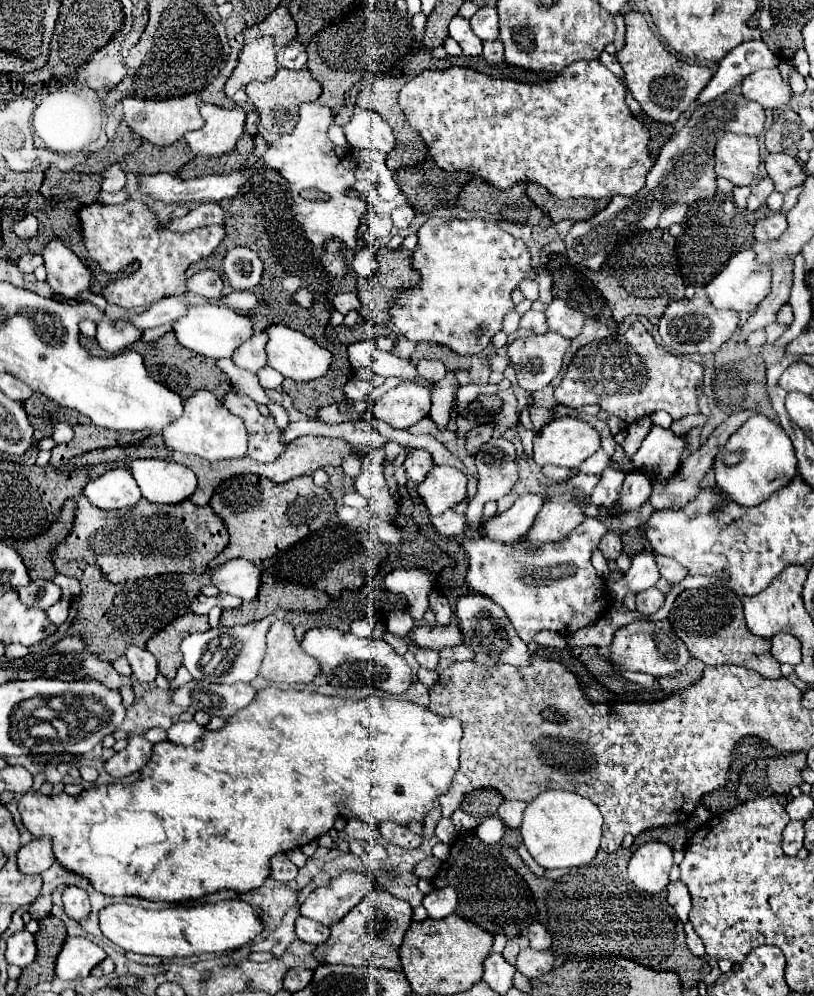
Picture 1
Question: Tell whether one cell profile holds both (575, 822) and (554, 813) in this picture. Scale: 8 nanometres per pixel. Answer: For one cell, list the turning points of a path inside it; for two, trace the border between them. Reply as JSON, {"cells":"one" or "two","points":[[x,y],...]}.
{"cells":"one","points":[[565,824]]}

